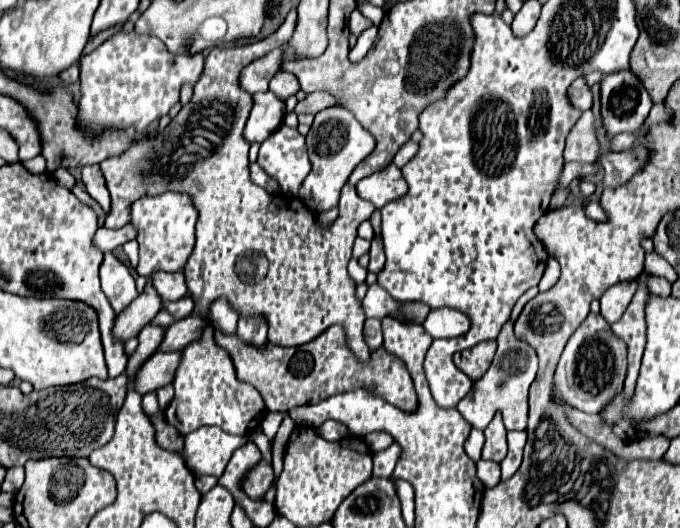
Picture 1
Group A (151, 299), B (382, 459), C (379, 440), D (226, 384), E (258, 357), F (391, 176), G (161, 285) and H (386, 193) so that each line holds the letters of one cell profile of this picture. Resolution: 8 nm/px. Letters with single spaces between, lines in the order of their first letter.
A
B
C
D
E
F H
G

